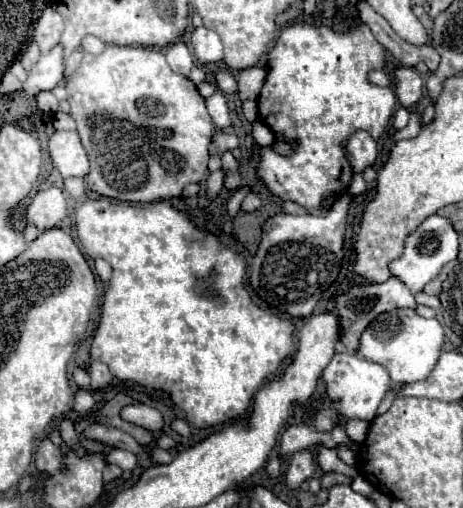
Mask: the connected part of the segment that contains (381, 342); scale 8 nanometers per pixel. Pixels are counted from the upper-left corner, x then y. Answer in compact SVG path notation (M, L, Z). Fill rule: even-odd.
M391 310L379 314L361 334L357 354L369 362L381 364L387 368L395 384L411 384L427 378L441 354L445 334L441 324L431 318L421 318L415 310Z

